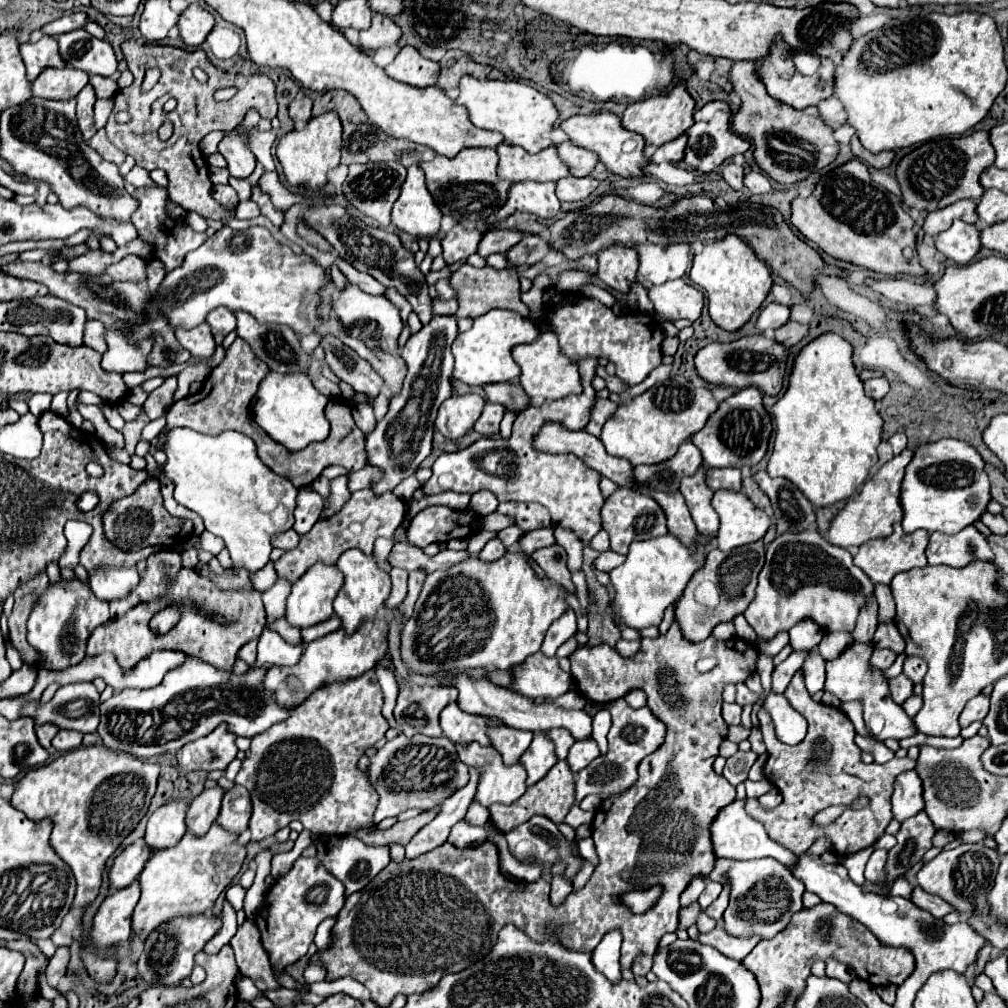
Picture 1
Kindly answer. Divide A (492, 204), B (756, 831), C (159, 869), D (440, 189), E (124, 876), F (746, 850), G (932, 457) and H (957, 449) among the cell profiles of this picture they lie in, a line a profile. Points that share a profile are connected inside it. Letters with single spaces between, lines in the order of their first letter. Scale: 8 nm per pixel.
A D
B F
C
E
G H

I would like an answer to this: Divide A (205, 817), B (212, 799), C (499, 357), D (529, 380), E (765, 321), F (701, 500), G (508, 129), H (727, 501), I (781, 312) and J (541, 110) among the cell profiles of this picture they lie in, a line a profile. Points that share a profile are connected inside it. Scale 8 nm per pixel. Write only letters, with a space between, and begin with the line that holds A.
A B
C
D
E I
F
G J
H

